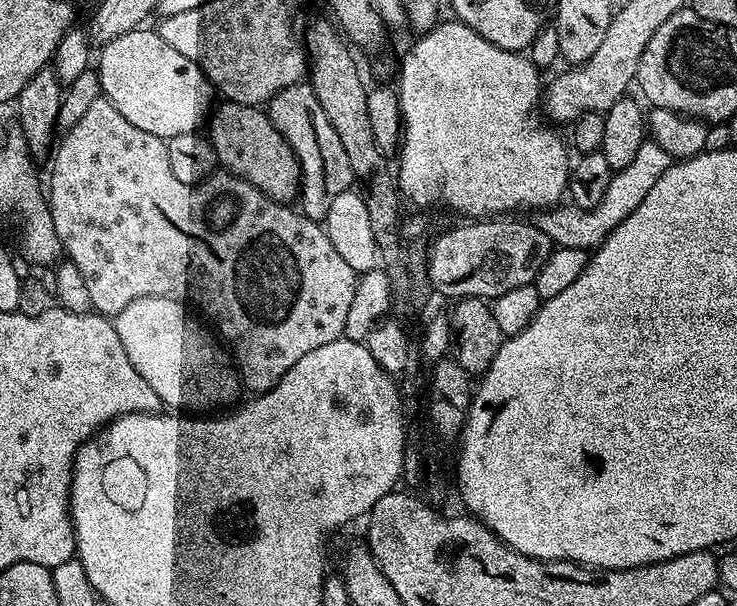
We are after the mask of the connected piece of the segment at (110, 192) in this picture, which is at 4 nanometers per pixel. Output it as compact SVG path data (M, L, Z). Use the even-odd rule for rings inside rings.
M101 98L90 102L82 118L78 118L78 122L74 122L74 126L67 129L63 135L59 137L51 153L51 156L53 155L52 173L46 176L46 199L50 214L54 218L54 230L60 239L63 255L72 260L74 266L78 266L82 278L86 278L86 290L90 294L90 302L99 315L114 318L122 310L126 310L126 306L130 306L134 298L147 296L170 298L181 301L193 309L201 308L216 323L217 330L224 335L223 343L230 349L235 363L240 367L238 375L243 387L247 391L249 388L249 393L252 394L269 392L286 374L286 370L290 370L290 366L294 366L294 362L300 361L305 354L310 354L310 350L318 350L318 346L326 346L326 342L334 342L344 336L346 313L350 310L350 302L354 302L358 273L350 268L349 263L338 254L337 250L334 250L334 245L327 237L323 223L312 220L295 207L271 200L265 192L227 170L213 172L200 184L178 182L177 176L170 170L170 161L166 155L166 141L154 134L146 134L146 130L138 130L138 126L126 122L126 118L122 118L122 114L114 110L109 100ZM221 198L226 198L235 208L235 212L228 224L215 227L210 223L209 209Z

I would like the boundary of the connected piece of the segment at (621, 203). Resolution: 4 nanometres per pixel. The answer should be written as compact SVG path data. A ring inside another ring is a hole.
M646 140L634 154L629 166L617 169L606 188L605 197L598 206L583 209L573 204L560 204L547 210L536 210L531 213L531 223L538 226L557 247L568 247L591 251L598 248L607 236L638 208L650 187L665 173L672 163L666 150L658 146L656 141Z

